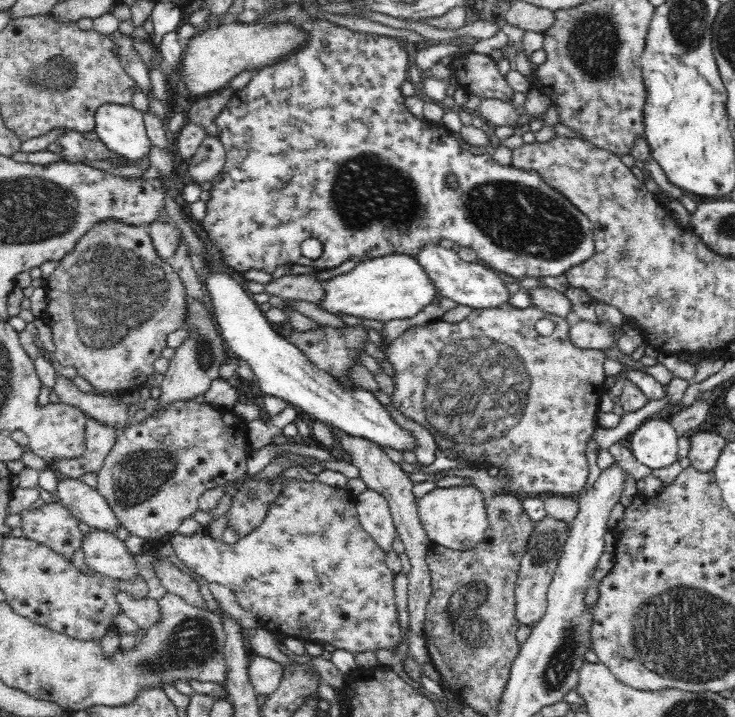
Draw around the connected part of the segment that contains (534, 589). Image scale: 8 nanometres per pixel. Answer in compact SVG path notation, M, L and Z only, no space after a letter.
M548 516L535 523L515 585L516 619L518 619L519 625L532 626L544 616L547 609L547 592L554 573L556 573L562 547L569 538L570 528L571 524L564 520L557 520Z

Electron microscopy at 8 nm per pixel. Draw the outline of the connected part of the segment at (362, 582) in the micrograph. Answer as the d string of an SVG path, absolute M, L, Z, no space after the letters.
M295 478L288 479L280 492L280 496L274 500L274 504L270 504L266 516L264 516L263 524L250 535L242 537L234 544L224 543L222 540L211 538L207 530L197 531L192 536L182 536L174 533L169 541L178 559L184 565L189 573L200 575L208 583L216 582L228 587L234 595L237 602L244 610L254 612L259 618L259 626L272 632L275 635L292 636L301 639L304 642L328 642L336 649L347 650L354 652L376 652L377 650L390 650L392 646L396 646L402 641L400 633L400 622L398 621L398 610L396 609L395 592L394 592L394 577L395 574L386 565L387 553L378 546L359 522L356 508L357 497L354 496L345 487L332 488L327 484L322 484L320 481L298 481Z

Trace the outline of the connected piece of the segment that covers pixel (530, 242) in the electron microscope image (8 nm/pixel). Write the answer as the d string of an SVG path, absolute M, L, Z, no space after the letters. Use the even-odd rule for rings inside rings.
M296 4L289 5L287 8L274 9L272 14L266 14L259 22L263 24L291 22L297 28L303 28L310 40L300 45L300 48L294 50L292 54L278 60L276 64L255 70L248 85L233 91L230 102L226 104L222 114L216 118L218 137L226 149L226 160L221 170L222 180L209 189L210 199L205 202L207 210L201 224L208 235L208 240L218 248L224 264L234 274L243 276L248 270L263 270L272 274L280 264L298 264L298 266L332 270L348 260L353 260L356 264L372 260L376 256L388 256L388 254L418 254L418 250L426 244L439 244L440 238L448 238L461 247L471 248L478 253L478 258L484 260L493 270L510 274L514 278L530 276L530 278L538 279L540 276L542 278L560 276L568 272L572 266L592 256L595 251L595 226L584 212L580 212L568 198L551 188L536 172L528 169L518 170L512 165L500 165L492 158L491 150L485 156L472 154L460 147L458 138L454 137L446 127L439 126L434 121L427 121L425 118L418 118L409 112L405 106L405 96L400 89L402 84L409 80L409 46L405 46L394 37L352 31L347 27L334 25L323 18L312 19L302 7ZM448 176L456 176L458 179L458 184L454 188L447 186L445 181ZM306 238L317 238L322 243L323 251L319 258L313 260L302 254L300 244Z

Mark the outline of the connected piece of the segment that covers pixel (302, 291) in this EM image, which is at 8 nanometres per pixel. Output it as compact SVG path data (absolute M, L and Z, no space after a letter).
M283 275L264 285L264 292L269 296L278 296L283 301L301 300L312 302L318 306L325 297L321 282L308 275Z

